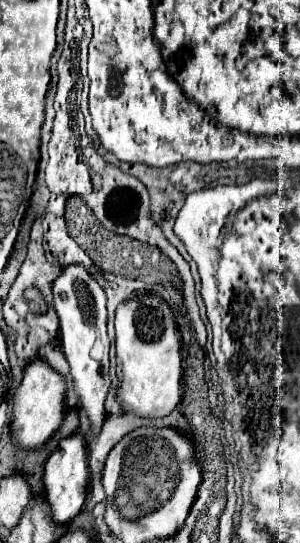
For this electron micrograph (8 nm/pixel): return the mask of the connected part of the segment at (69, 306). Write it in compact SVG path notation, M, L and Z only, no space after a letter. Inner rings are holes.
M68 264L60 270L52 282L52 308L60 320L60 344L70 364L74 388L80 398L80 406L86 410L92 432L100 430L104 420L104 398L110 388L108 376L108 334L106 334L106 294L96 278L82 264Z

